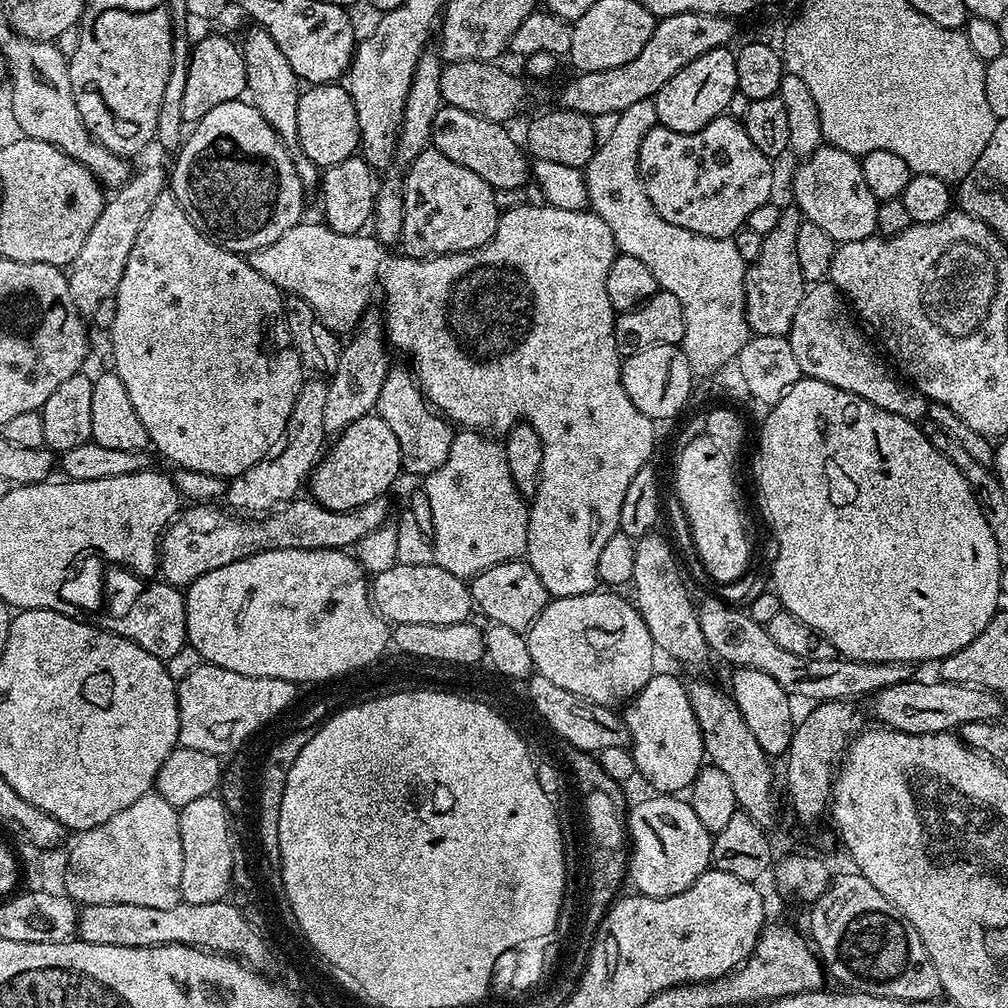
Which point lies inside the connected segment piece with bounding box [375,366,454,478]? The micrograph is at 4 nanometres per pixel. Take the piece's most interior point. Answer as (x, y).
(424, 437)

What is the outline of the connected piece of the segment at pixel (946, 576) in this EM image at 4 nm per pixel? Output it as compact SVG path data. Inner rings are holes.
M801 378L777 404L767 409L768 417L760 428L760 445L756 448L756 500L766 523L776 535L776 561L772 564L772 584L783 611L794 614L815 632L835 646L837 653L846 660L862 662L906 662L919 666L923 660L939 662L945 656L962 650L982 630L998 611L1000 600L1000 567L998 542L990 534L990 526L970 490L966 478L932 444L929 433L920 426L887 413L872 405L858 394L838 389L826 382Z

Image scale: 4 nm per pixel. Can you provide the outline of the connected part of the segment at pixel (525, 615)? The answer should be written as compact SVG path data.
M527 559L502 562L498 566L490 566L490 570L482 570L471 577L472 603L493 624L510 626L510 630L527 633L532 623L539 618L549 604L550 597L546 586L542 586L542 578L534 574Z

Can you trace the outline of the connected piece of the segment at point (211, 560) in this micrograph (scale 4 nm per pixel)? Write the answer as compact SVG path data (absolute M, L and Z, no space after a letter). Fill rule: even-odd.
M297 498L283 510L273 511L267 518L253 520L241 518L208 502L196 502L185 507L164 531L164 537L160 539L158 572L167 583L187 586L202 578L202 574L218 570L218 566L230 566L230 562L238 562L267 548L348 550L389 519L386 501L384 498L371 500L358 506L354 512L339 512L323 508L311 498Z

